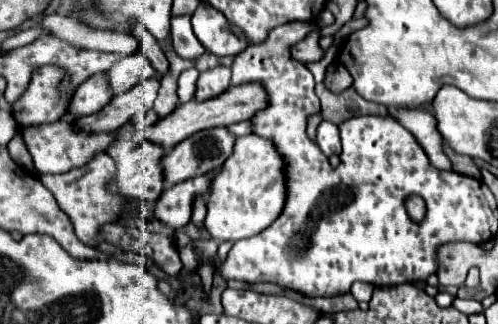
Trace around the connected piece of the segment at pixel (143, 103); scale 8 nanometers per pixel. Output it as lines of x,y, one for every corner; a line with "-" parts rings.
143,79
133,89
115,95
109,105
105,105
99,113
81,117
77,121
77,127
81,131
99,133
99,131
117,131
121,125
125,125
133,115
141,111
149,111
153,107
153,101
157,97
159,81
157,79

